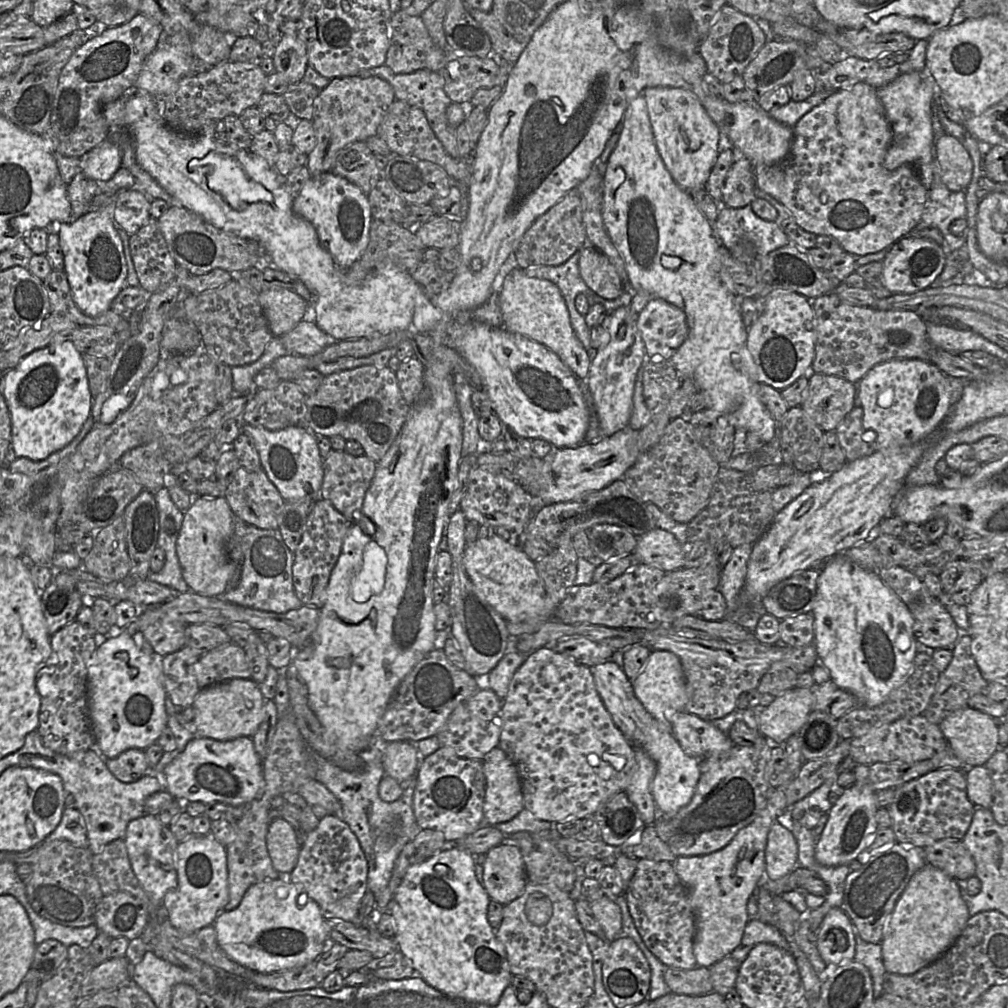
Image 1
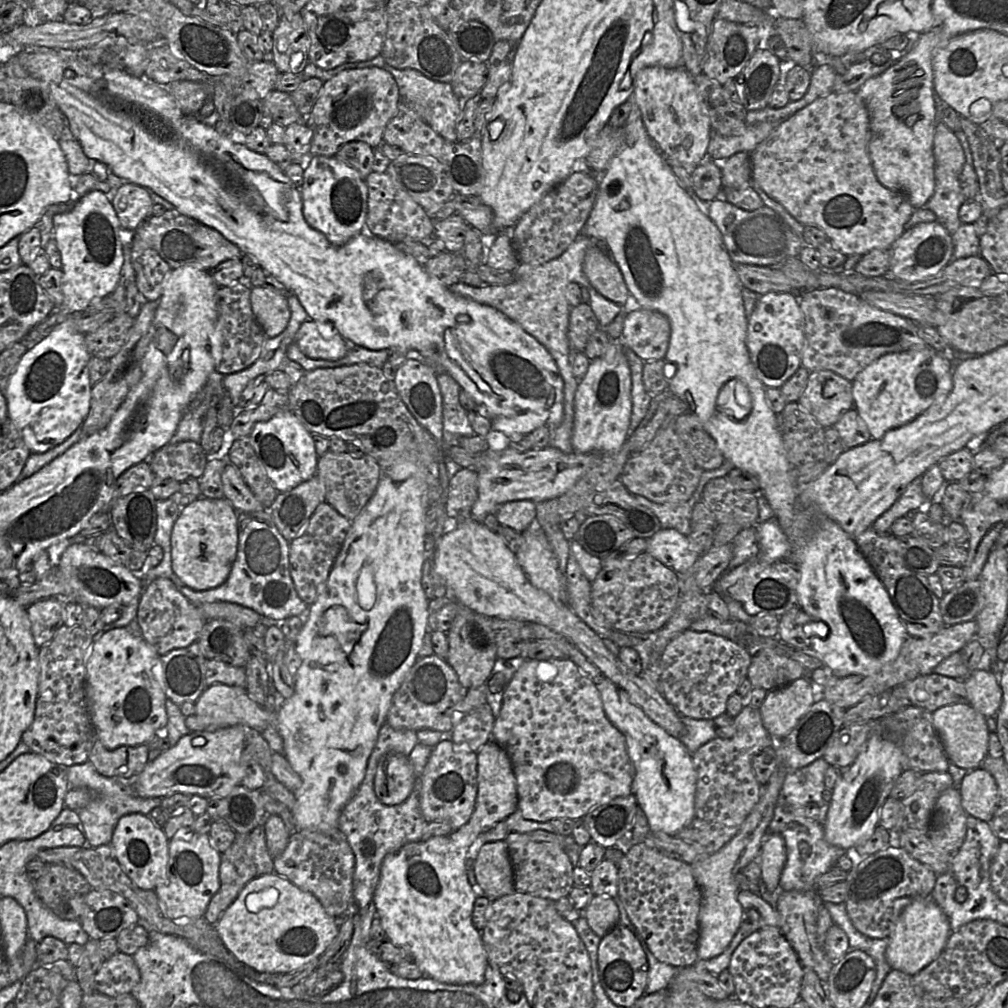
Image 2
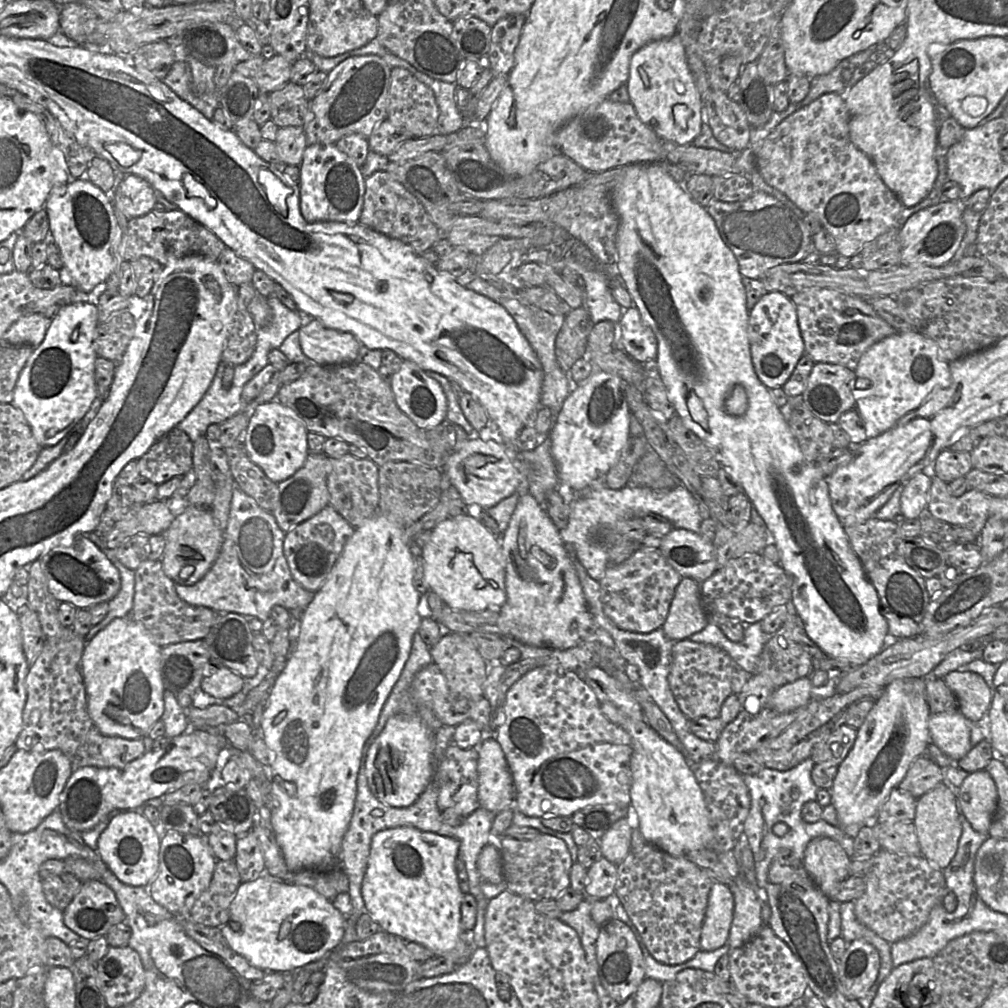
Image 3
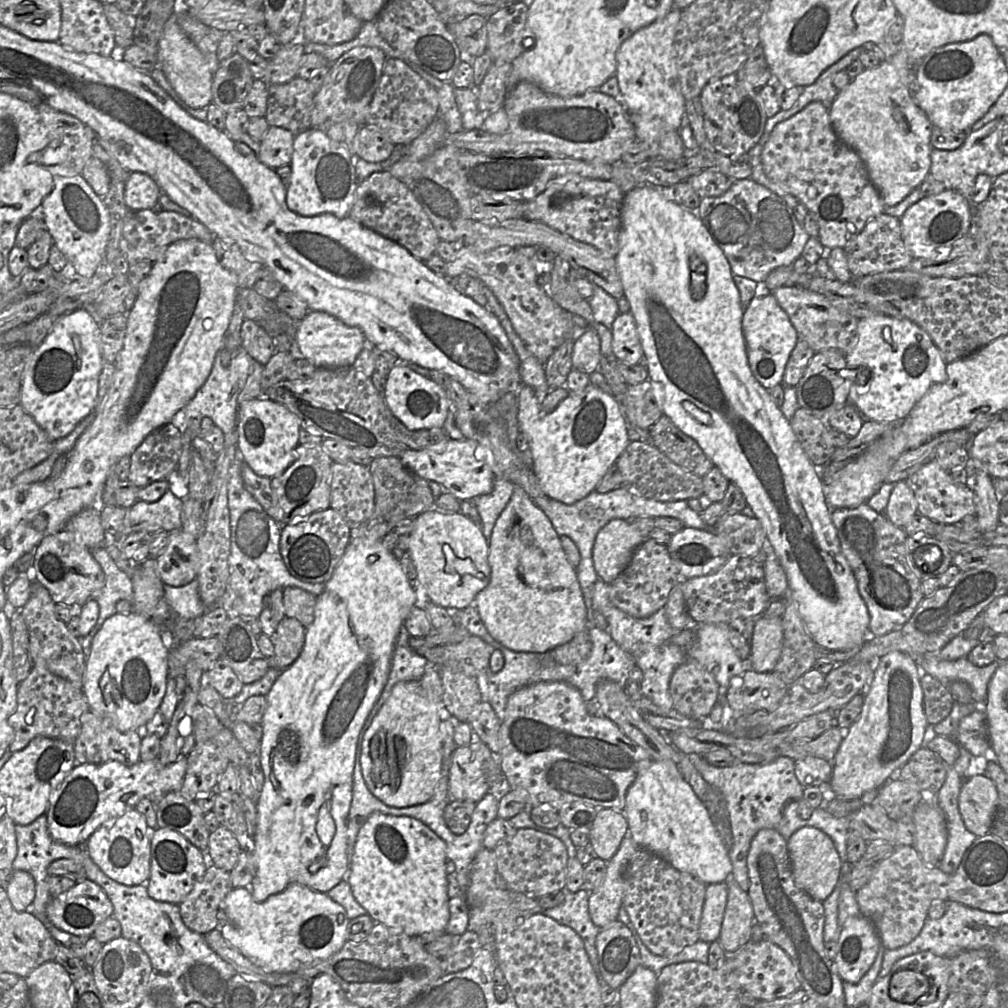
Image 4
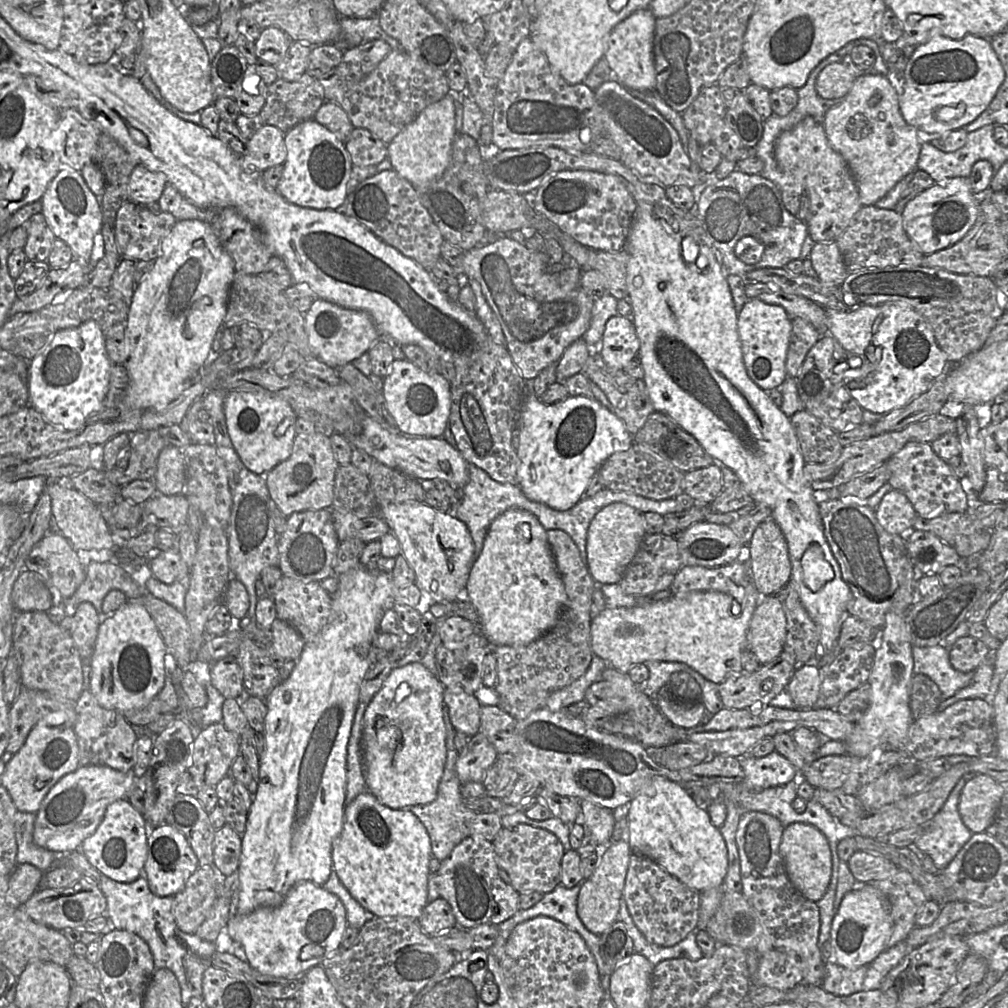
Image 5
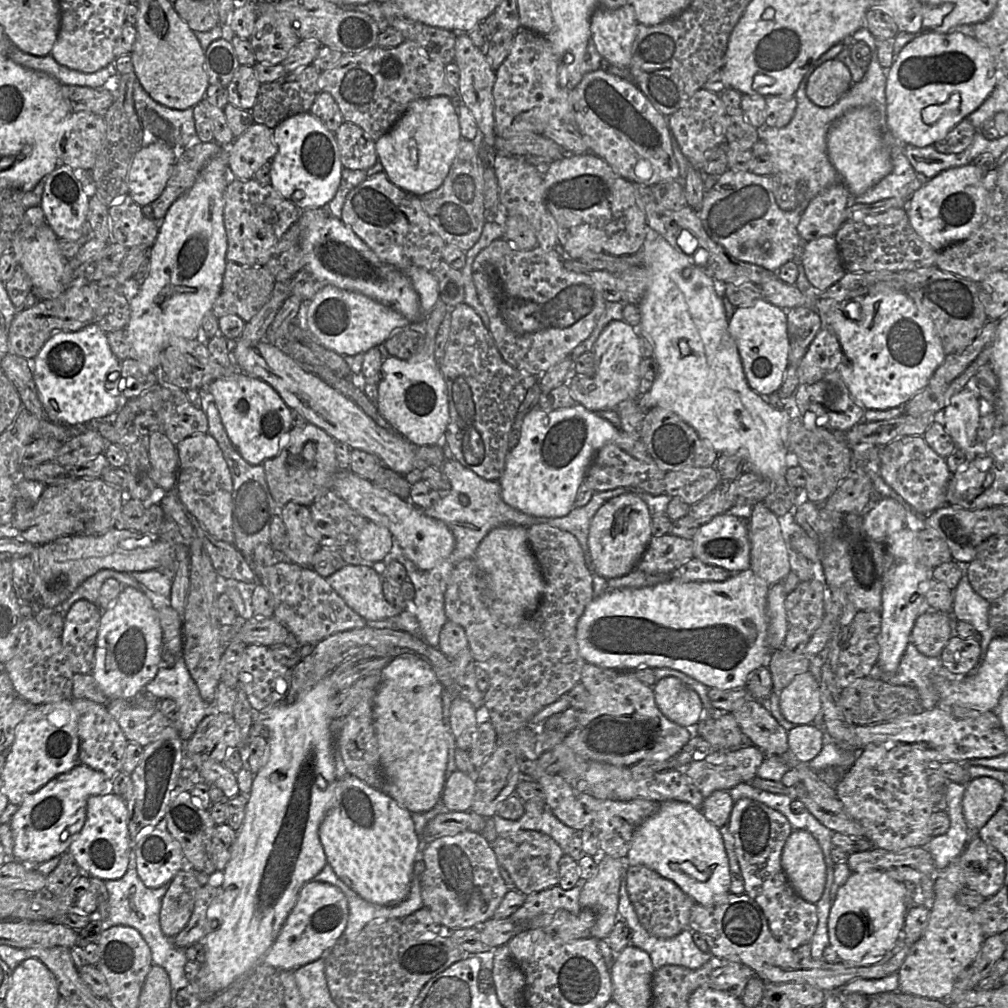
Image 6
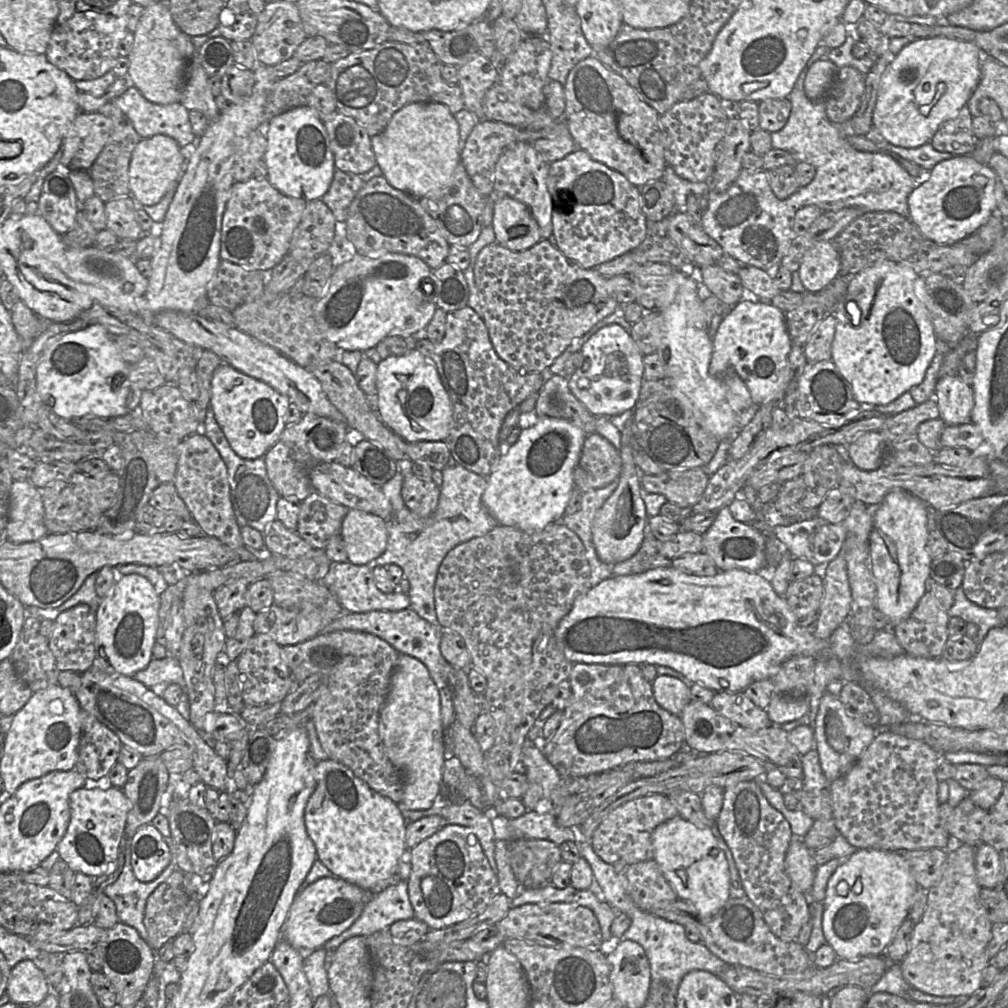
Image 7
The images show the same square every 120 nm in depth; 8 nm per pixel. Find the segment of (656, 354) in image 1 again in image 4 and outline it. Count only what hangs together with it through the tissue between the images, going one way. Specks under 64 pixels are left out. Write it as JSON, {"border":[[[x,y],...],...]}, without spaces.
{"border":[[[631,312],[618,314],[611,333],[611,349],[617,360],[630,365],[643,363],[644,353]]]}

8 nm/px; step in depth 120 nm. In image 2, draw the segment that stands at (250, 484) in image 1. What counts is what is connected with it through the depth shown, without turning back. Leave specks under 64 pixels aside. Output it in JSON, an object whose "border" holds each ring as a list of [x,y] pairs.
{"border":[[[231,463],[223,470],[222,485],[224,498],[237,512],[253,513],[265,509],[247,486],[239,470]]]}

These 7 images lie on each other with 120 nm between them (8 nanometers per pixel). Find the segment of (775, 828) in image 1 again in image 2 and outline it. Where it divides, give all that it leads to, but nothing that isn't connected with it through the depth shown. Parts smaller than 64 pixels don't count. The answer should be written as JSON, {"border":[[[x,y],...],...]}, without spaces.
{"border":[[[778,833],[765,834],[758,855],[761,879],[769,892],[779,887],[781,873],[787,860],[784,838]]]}

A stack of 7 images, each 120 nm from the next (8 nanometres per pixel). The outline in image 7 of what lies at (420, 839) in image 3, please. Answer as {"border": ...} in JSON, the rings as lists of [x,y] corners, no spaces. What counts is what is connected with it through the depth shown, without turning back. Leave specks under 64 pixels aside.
{"border":[[[331,759],[318,761],[315,763],[314,778],[316,780],[316,788],[310,796],[305,807],[304,823],[307,834],[316,847],[317,859],[322,862],[336,877],[355,884],[370,893],[378,893],[394,884],[395,882],[399,881],[397,880],[398,863],[405,850],[410,849],[406,849],[405,832],[407,823],[403,818],[398,804],[394,803],[390,798],[382,796],[378,792],[371,789],[367,783],[358,778],[347,766]]]}

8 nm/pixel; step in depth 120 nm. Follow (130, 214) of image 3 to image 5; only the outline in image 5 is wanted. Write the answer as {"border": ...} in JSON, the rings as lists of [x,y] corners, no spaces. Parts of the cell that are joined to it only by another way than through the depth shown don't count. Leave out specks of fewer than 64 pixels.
{"border":[[[136,164],[128,181],[128,199],[144,206],[155,203],[167,184],[164,173],[150,171],[144,165]]]}

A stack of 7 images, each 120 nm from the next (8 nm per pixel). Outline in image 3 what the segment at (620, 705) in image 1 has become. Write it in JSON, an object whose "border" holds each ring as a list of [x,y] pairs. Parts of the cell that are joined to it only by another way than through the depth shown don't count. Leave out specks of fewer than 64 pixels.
{"border":[[[601,703],[601,712],[615,725],[621,727],[631,737],[632,755],[630,769],[630,805],[638,817],[638,828],[647,843],[674,857],[684,857],[688,852],[699,849],[714,849],[714,834],[709,824],[708,811],[703,793],[696,780],[692,764],[686,756],[663,739],[645,720],[634,720],[611,703]]]}

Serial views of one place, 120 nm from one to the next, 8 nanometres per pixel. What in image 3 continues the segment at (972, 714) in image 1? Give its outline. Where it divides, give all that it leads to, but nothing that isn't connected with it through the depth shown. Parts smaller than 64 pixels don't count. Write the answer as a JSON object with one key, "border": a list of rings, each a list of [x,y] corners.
{"border":[[[960,710],[931,714],[930,739],[944,754],[958,761],[973,747],[970,742],[972,723]]]}

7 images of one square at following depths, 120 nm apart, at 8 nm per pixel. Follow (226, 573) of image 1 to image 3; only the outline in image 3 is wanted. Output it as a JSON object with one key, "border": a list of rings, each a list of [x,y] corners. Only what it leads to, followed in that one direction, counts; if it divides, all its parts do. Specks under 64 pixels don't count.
{"border":[[[182,505],[169,528],[162,533],[166,547],[161,557],[164,573],[175,583],[191,586],[201,580],[210,570],[221,550],[224,532],[217,526],[209,510]]]}

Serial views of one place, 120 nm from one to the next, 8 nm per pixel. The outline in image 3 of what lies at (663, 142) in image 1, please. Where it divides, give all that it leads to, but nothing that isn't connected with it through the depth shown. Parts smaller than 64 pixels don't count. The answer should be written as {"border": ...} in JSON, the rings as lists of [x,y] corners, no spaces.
{"border":[[[678,33],[667,39],[652,41],[632,55],[626,87],[637,116],[660,139],[690,145],[701,133],[702,125],[706,123],[702,98],[687,65]]]}

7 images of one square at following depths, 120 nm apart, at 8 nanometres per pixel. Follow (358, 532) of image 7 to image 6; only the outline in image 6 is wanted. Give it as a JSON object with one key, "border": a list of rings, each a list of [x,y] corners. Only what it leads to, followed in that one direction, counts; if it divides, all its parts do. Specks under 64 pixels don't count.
{"border":[[[368,521],[358,535],[355,545],[365,566],[383,562],[392,550],[393,536],[390,531],[374,522]]]}

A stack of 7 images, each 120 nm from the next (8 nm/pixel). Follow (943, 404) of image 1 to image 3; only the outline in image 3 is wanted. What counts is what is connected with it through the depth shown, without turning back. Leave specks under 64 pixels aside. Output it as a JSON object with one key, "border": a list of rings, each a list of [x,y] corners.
{"border":[[[916,331],[895,332],[871,345],[861,355],[854,373],[854,408],[865,424],[868,438],[885,432],[901,417],[917,409],[935,388],[951,385],[949,362],[942,358],[932,339]]]}

